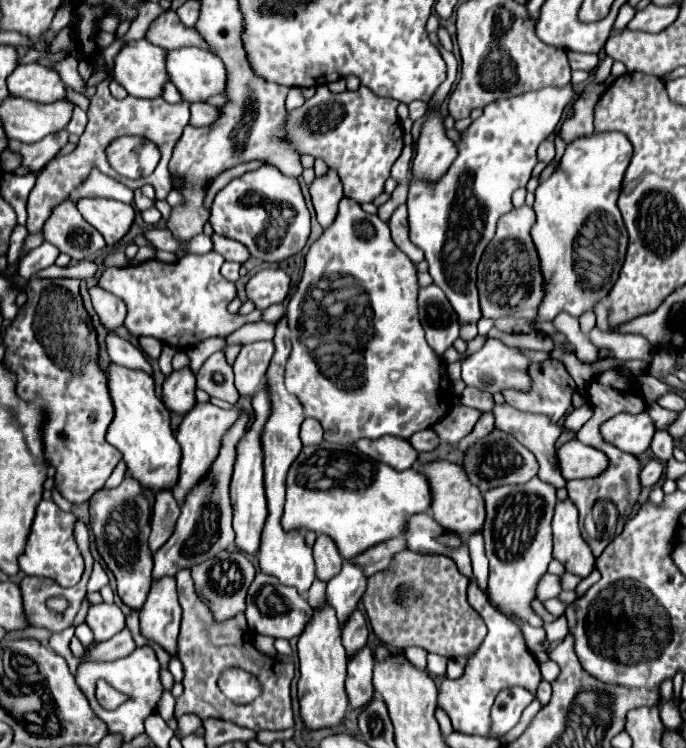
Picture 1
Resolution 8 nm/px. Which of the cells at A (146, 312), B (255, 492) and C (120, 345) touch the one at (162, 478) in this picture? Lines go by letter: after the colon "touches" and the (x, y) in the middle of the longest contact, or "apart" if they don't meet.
A: apart
B: apart
C: touches (132, 369)

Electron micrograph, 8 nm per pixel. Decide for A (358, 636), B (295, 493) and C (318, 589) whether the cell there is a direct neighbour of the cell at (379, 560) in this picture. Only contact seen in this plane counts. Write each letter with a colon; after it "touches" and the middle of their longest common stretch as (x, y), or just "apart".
A: apart
B: touches (374, 545)
C: apart

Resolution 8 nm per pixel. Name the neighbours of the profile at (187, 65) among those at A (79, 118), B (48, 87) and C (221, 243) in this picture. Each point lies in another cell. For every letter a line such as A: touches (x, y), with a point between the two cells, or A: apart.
A: apart
B: apart
C: apart

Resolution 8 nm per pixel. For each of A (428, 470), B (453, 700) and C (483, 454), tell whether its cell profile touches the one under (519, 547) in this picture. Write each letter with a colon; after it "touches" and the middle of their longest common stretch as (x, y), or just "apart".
A: touches (485, 510)
B: touches (503, 612)
C: touches (509, 484)

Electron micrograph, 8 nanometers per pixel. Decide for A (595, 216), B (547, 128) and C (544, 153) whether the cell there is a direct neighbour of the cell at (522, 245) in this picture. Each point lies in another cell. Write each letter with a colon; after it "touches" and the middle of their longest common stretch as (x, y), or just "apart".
A: touches (539, 262)
B: touches (480, 261)
C: apart

